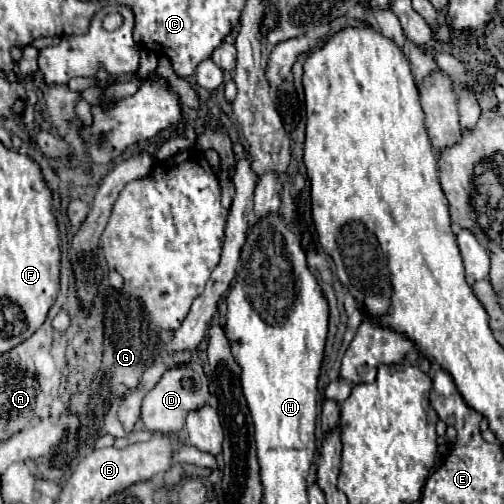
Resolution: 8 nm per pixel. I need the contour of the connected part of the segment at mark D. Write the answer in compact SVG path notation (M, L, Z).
M188 362L186 368L170 368L162 380L146 394L142 402L142 422L146 430L160 434L178 434L184 428L184 420L190 412L200 410L208 404L208 380L202 372L202 366L196 362Z

